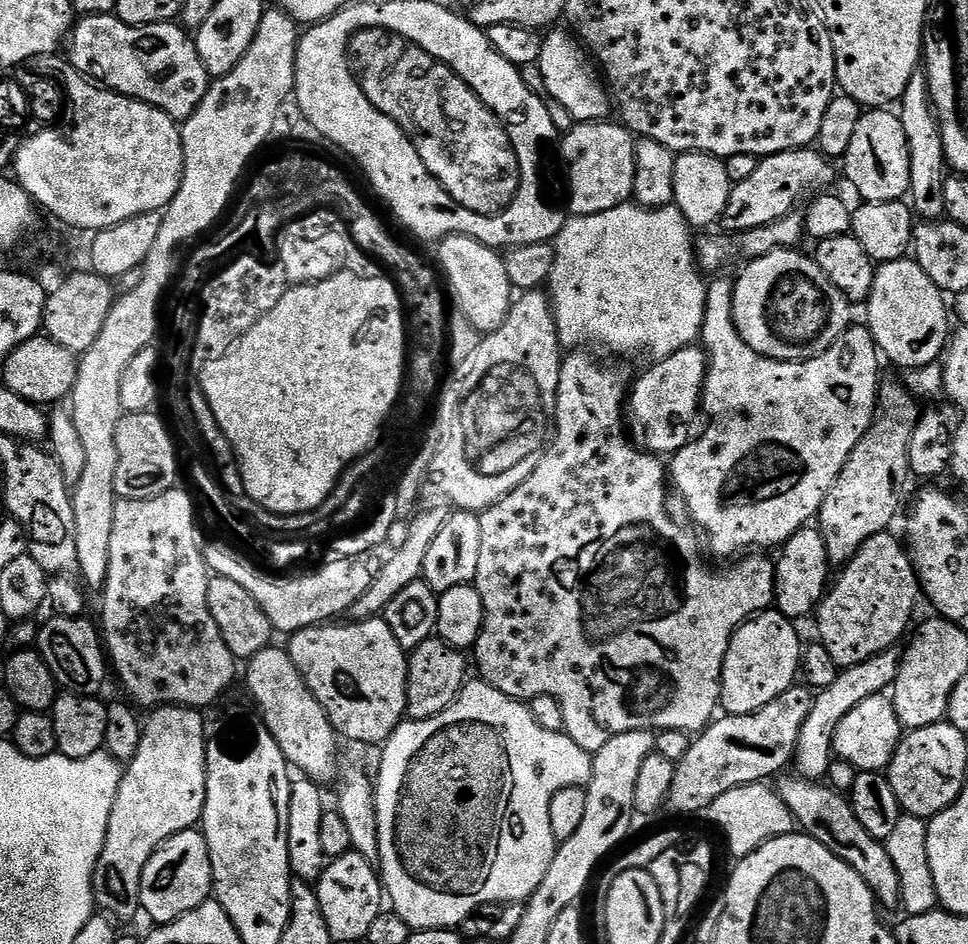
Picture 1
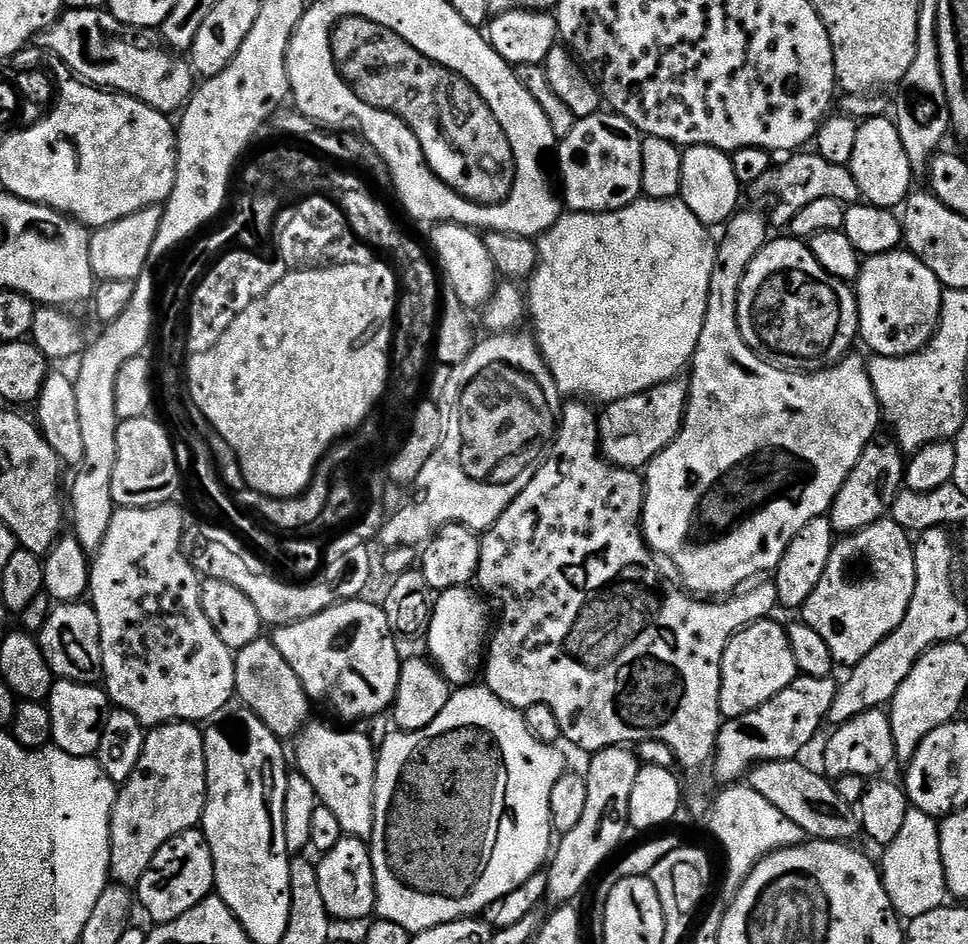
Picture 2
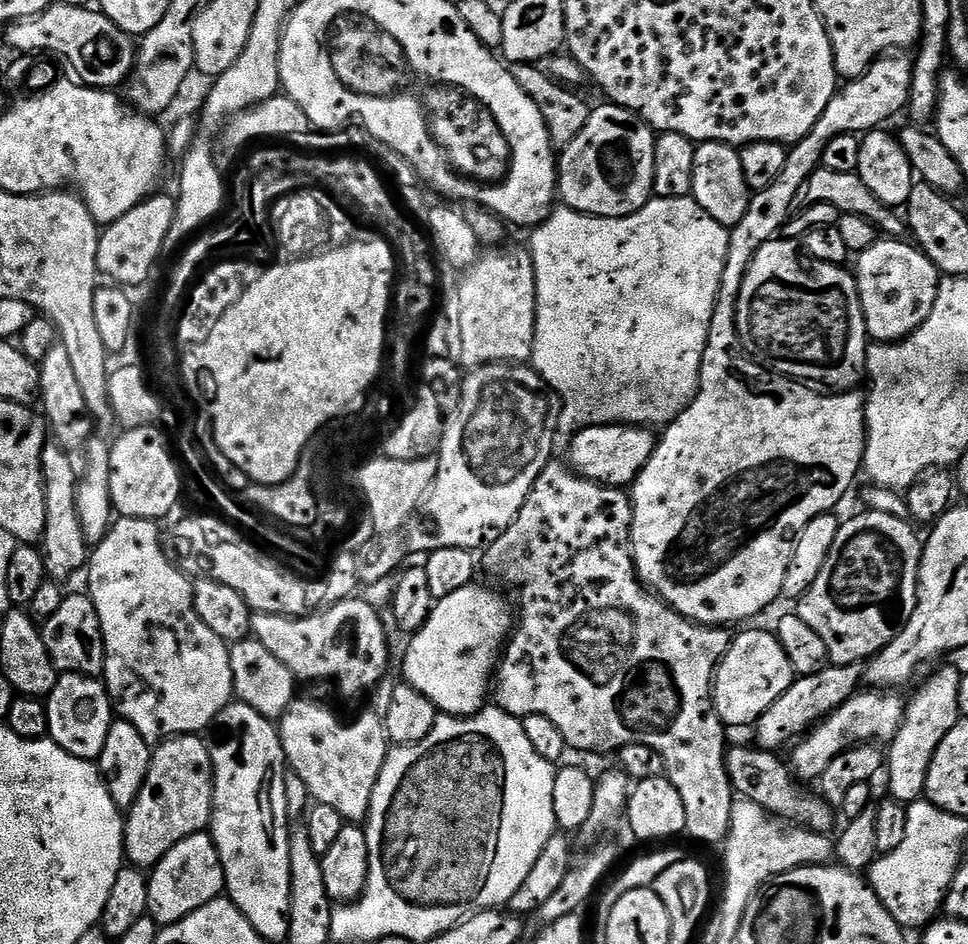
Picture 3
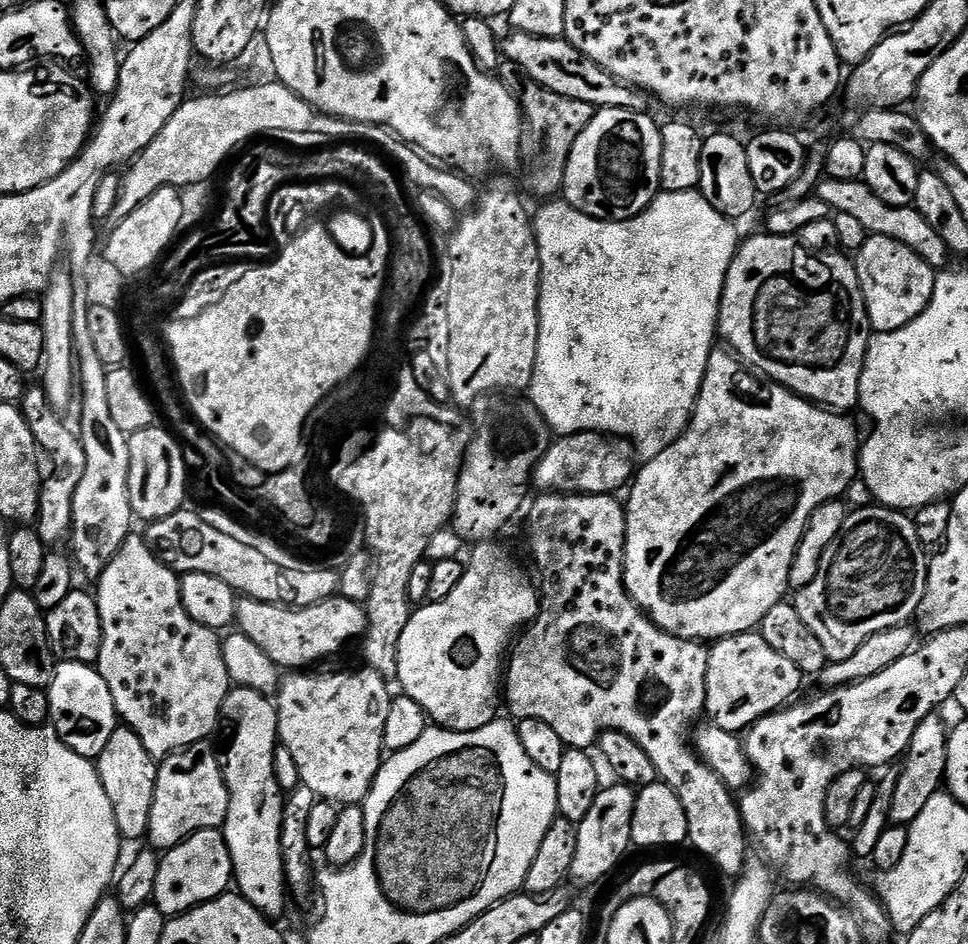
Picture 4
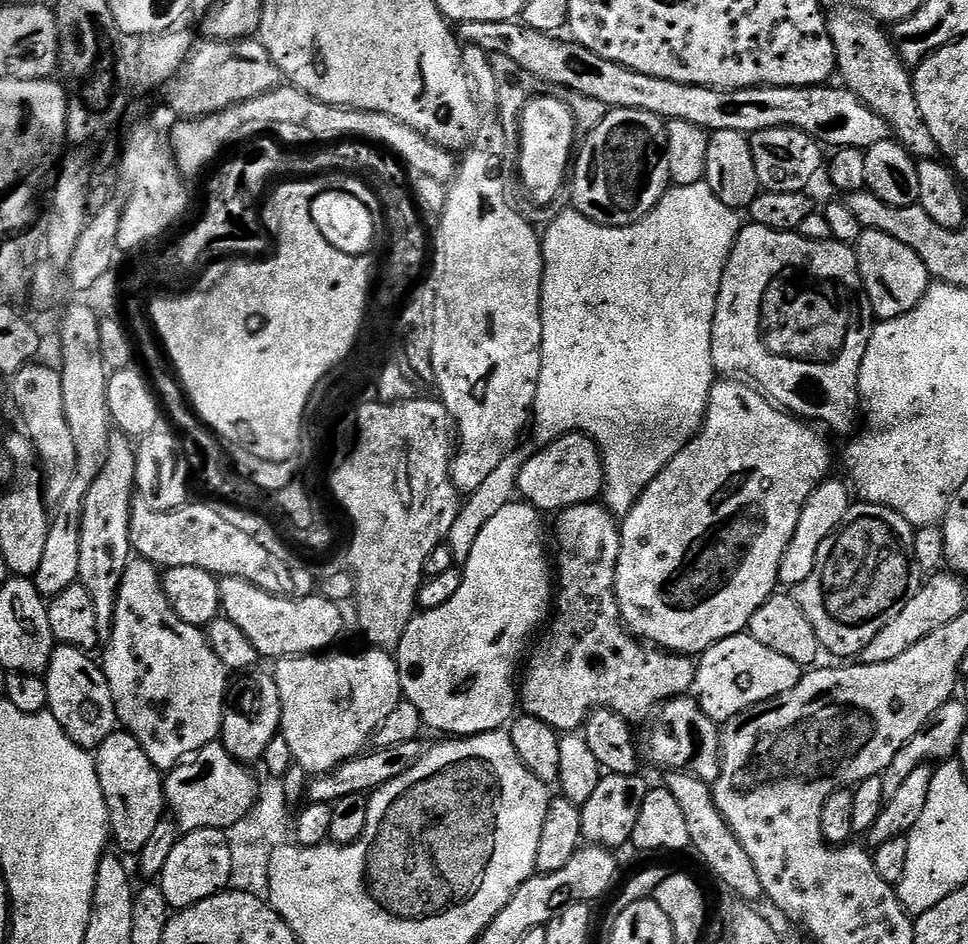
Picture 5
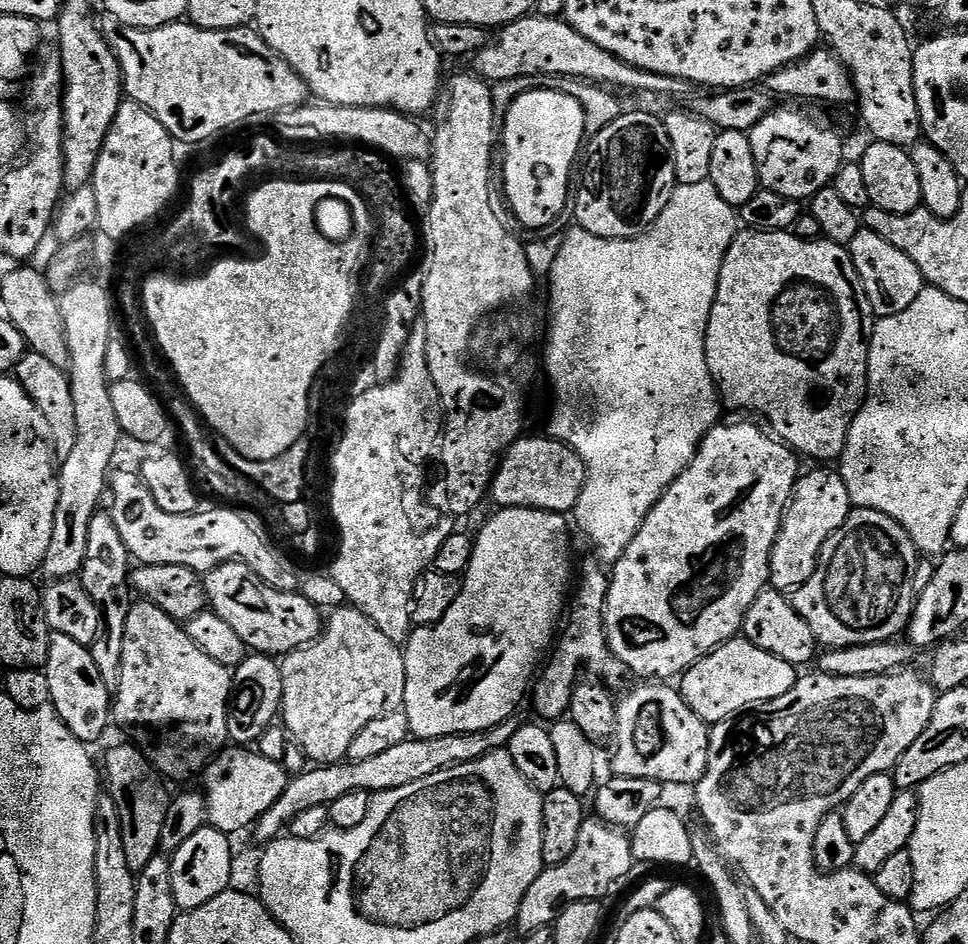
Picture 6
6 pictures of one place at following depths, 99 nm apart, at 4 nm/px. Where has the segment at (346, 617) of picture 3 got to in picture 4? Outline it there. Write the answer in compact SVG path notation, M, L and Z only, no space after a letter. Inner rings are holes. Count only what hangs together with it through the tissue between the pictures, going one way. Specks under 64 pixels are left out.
M339 594L305 608L284 608L280 604L244 598L236 606L236 624L254 646L266 650L266 658L273 660L281 670L304 670L307 664L334 655L351 640L359 641L367 633L368 614L363 603L347 600Z

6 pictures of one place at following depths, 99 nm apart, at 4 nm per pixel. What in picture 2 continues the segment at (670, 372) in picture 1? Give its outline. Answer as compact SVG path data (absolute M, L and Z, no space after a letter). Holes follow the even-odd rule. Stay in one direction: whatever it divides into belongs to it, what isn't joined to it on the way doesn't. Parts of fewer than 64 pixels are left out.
M672 382L653 388L643 396L631 396L609 404L599 413L600 455L613 468L647 469L648 463L680 432L688 406L688 384Z

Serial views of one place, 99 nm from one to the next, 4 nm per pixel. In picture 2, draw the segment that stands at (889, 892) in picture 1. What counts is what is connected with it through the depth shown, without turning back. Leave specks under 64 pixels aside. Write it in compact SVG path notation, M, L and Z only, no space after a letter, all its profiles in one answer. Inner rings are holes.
M799 759L771 760L757 764L746 777L748 787L758 790L766 802L778 806L790 822L802 826L805 837L813 840L852 842L861 835L860 817L857 809L838 798L835 783L823 771L807 768Z

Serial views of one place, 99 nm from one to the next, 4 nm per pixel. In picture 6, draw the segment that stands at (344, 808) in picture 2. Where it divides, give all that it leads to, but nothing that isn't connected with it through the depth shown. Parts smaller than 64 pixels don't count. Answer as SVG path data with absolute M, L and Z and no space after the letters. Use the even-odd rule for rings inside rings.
M343 606L327 617L320 637L297 652L290 652L279 661L282 674L282 724L289 737L307 754L309 761L335 764L343 761L350 750L350 742L366 722L394 714L404 706L406 694L406 662L401 645L390 642L382 630L360 608Z

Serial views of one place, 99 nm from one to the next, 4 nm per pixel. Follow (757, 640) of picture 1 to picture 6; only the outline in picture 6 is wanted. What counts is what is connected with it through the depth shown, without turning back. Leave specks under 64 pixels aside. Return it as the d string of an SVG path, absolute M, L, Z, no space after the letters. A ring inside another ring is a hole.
M733 638L713 650L709 656L696 661L696 665L684 673L678 688L694 714L711 726L745 712L756 704L782 698L782 694L794 687L797 679L797 665L782 662L782 658L766 654L766 650L758 650L758 646L748 640Z

